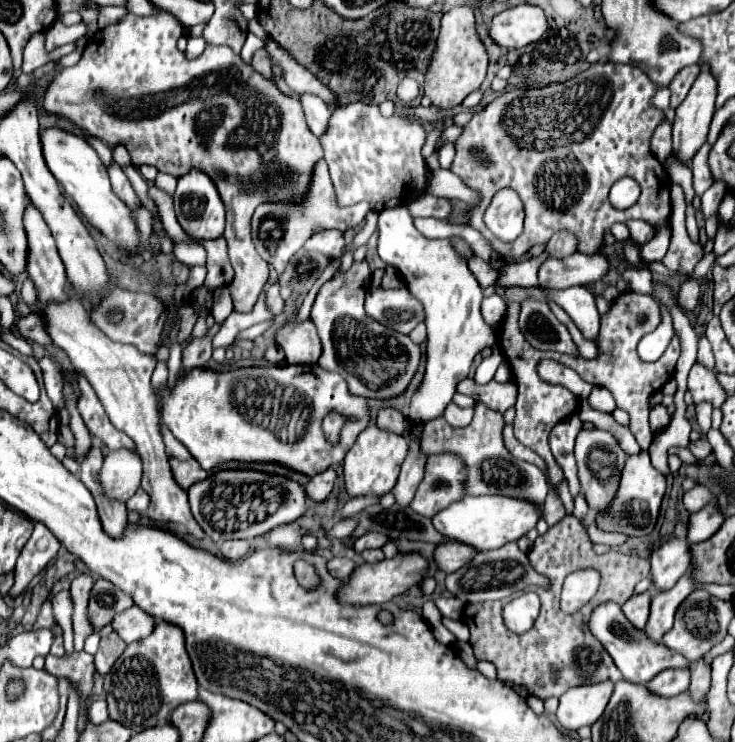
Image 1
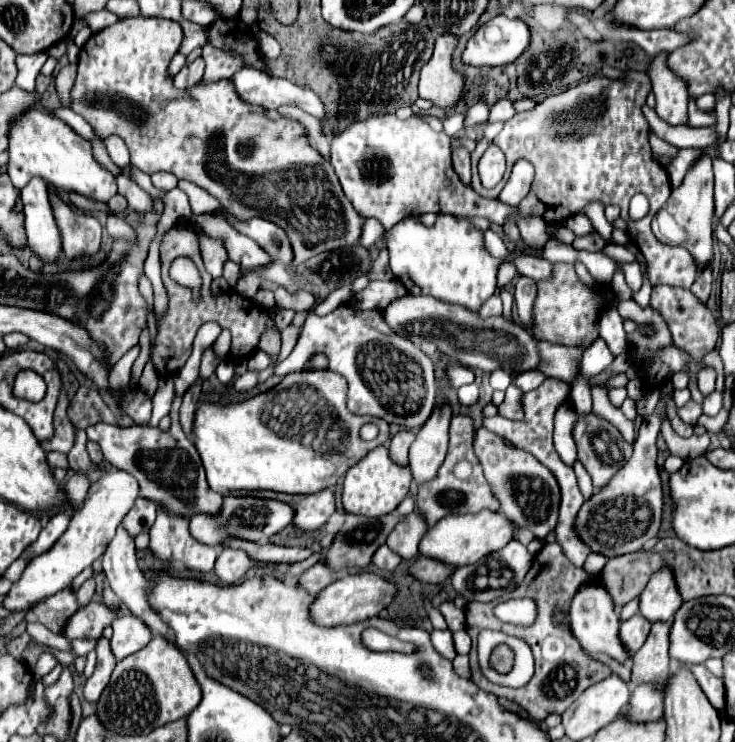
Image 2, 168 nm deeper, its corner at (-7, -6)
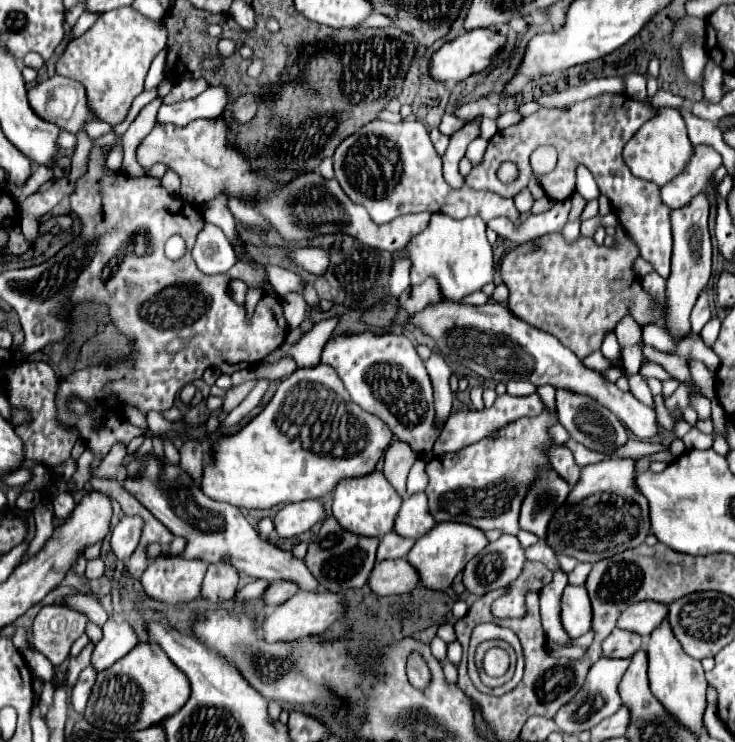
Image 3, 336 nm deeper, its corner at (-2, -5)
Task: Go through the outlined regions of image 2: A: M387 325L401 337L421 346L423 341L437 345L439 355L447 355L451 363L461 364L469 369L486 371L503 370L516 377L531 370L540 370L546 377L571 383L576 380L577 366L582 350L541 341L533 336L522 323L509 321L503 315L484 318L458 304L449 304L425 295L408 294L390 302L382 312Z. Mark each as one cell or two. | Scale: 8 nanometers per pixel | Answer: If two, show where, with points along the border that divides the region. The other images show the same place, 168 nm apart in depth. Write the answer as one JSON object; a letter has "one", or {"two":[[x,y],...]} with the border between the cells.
{"A":{"two":[[538,340],[540,355],[540,369]]}}

